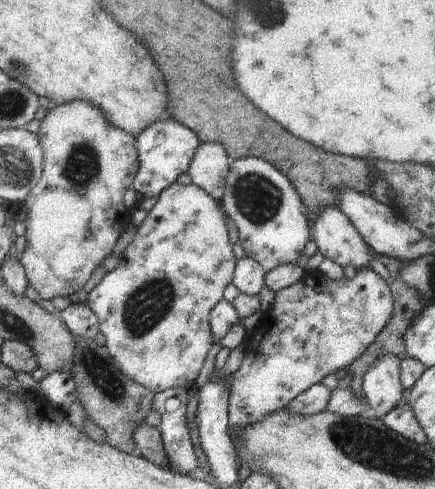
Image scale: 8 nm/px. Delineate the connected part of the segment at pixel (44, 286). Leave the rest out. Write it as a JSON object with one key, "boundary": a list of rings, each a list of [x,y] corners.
{"boundary":[[[84,100],[51,105],[41,120],[38,134],[44,152],[43,174],[23,204],[25,231],[22,235],[26,246],[19,260],[27,273],[29,286],[43,299],[51,300],[70,297],[84,289],[94,269],[100,267],[118,245],[122,231],[133,223],[132,208],[124,205],[124,193],[133,189],[140,167],[139,147],[136,136],[110,124],[101,108]]]}

